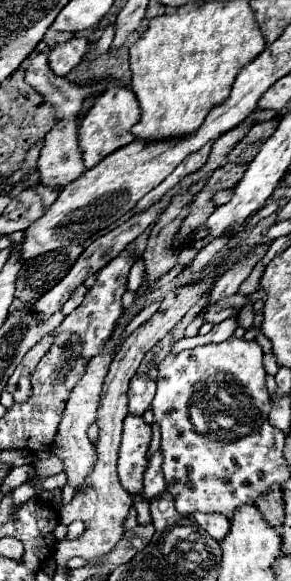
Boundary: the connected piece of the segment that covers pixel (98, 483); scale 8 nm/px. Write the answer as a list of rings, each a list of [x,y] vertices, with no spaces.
[[[201,281],[201,283],[191,283],[191,285],[185,285],[185,287],[171,289],[167,293],[167,297],[163,299],[161,307],[157,309],[157,313],[153,313],[153,317],[147,323],[143,323],[139,329],[135,329],[125,339],[121,351],[111,361],[109,373],[105,377],[103,393],[101,393],[101,403],[99,403],[99,409],[97,409],[97,425],[99,425],[101,431],[99,431],[99,439],[95,443],[95,449],[97,449],[95,469],[93,469],[93,473],[87,479],[85,491],[81,491],[81,495],[75,495],[73,501],[69,505],[63,505],[61,511],[59,511],[59,521],[61,523],[69,525],[75,519],[81,519],[87,525],[87,529],[85,529],[85,533],[79,539],[73,539],[73,541],[63,539],[63,541],[59,541],[53,555],[79,555],[87,563],[97,563],[99,559],[107,557],[113,551],[113,547],[123,539],[123,535],[125,535],[123,523],[125,523],[127,513],[129,513],[129,507],[133,503],[131,503],[129,493],[121,487],[121,483],[117,479],[117,451],[119,451],[119,443],[121,443],[123,419],[127,417],[127,397],[125,397],[125,393],[129,389],[129,381],[137,373],[137,367],[139,367],[141,359],[145,357],[145,353],[165,333],[169,333],[175,327],[175,323],[199,301],[199,297],[209,287],[211,287],[211,283],[203,283]]]

